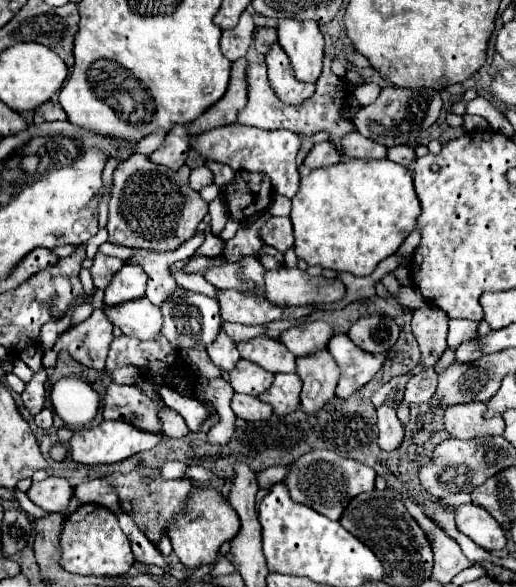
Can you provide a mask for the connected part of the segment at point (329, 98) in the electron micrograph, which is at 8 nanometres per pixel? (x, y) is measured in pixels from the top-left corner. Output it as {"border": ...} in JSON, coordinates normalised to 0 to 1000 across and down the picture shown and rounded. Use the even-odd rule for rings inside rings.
{"border":[[[630,95],[626,123],[610,141],[610,157],[587,175],[587,181],[548,177],[521,147],[517,112],[514,109],[483,109],[479,112],[479,177],[463,191],[459,208],[471,215],[490,215],[490,218],[506,218],[506,221],[564,221],[564,225],[595,228],[595,232],[603,232],[618,221],[634,221],[634,225],[641,225],[641,242],[653,249],[653,256],[661,256],[657,252],[661,232],[669,232],[672,225],[684,225],[688,215],[684,215],[684,208],[676,208],[665,198],[665,177],[669,177],[676,157],[672,153],[665,157],[665,150],[661,150],[665,140],[657,129],[649,129],[641,123],[641,106],[645,106],[645,99]]]}

